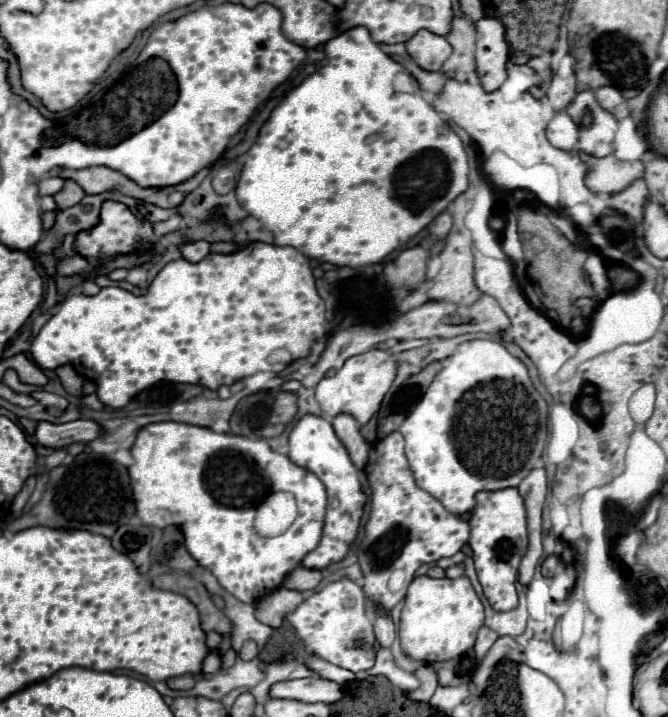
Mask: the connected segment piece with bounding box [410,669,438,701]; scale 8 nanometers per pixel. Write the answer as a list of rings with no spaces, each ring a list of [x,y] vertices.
[[[422,669],[422,687],[416,689],[416,691],[410,691],[410,699],[428,701],[428,699],[434,695],[436,687],[438,687],[436,673],[434,673],[434,671],[426,671],[426,669]]]

